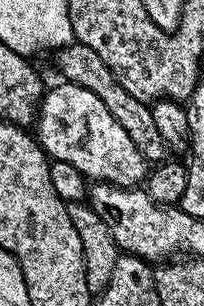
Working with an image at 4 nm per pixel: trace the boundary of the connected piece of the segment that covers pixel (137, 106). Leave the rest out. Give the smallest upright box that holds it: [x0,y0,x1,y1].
[56,42,168,162]

